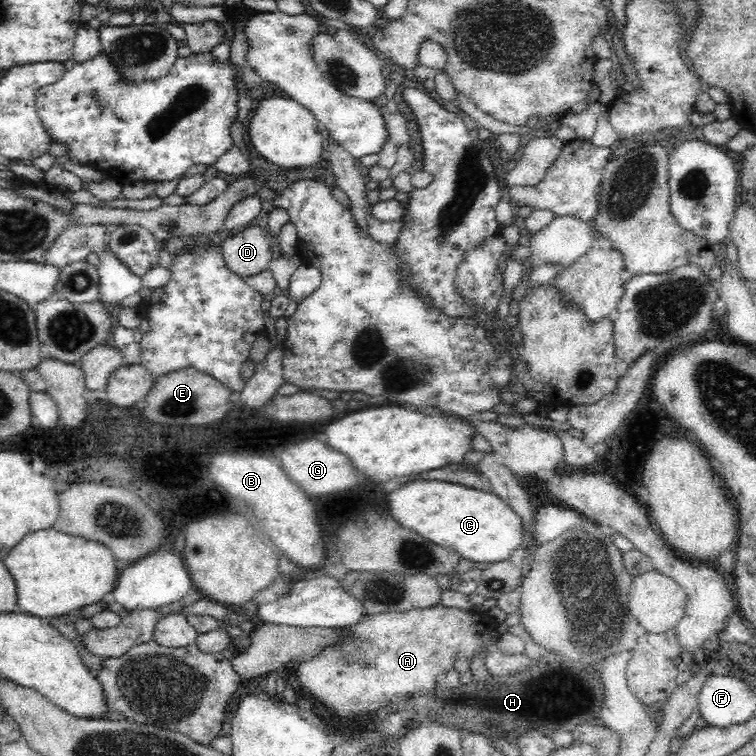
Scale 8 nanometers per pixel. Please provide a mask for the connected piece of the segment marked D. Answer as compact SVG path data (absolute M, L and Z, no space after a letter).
M260 225L245 227L221 243L230 271L246 278L268 269L272 256L270 232Z

